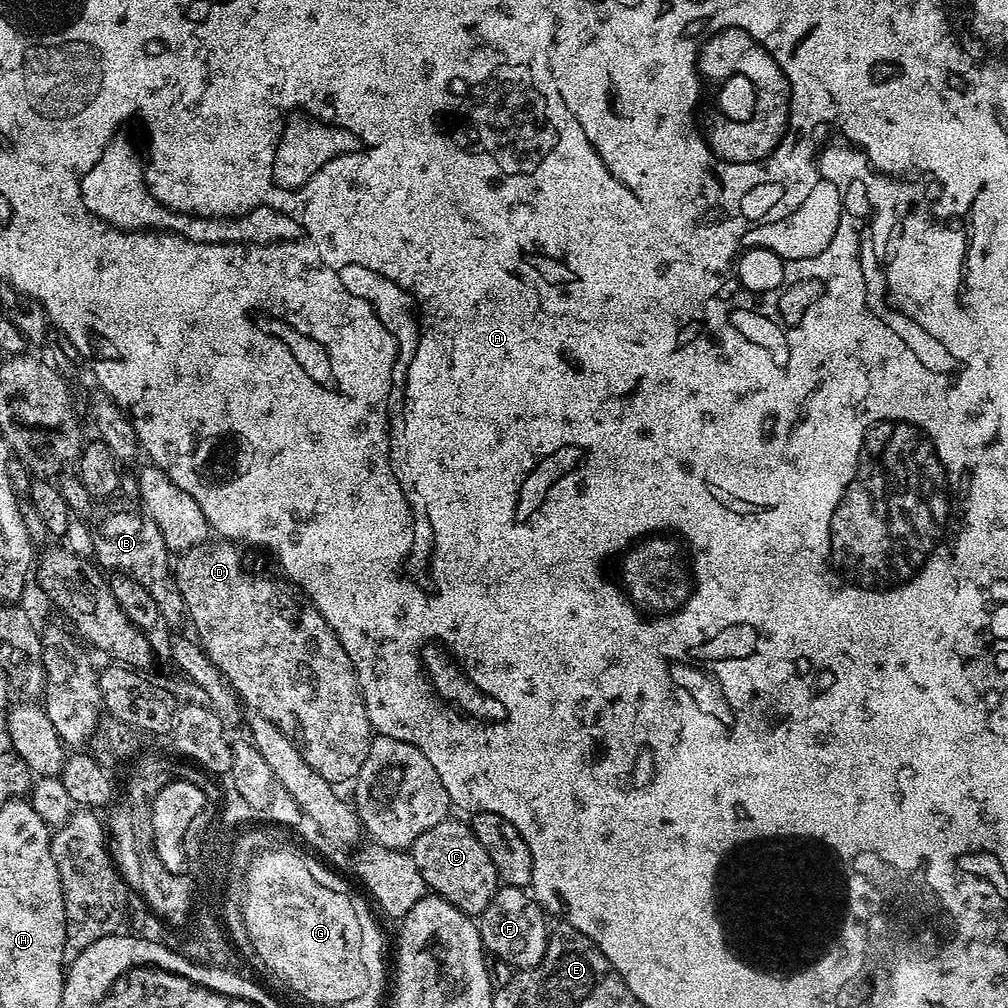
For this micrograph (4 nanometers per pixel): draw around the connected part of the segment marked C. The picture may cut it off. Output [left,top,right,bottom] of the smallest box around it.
[410,818,498,918]

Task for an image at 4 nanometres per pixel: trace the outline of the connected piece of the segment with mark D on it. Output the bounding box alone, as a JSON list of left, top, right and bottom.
[174,538,374,786]

